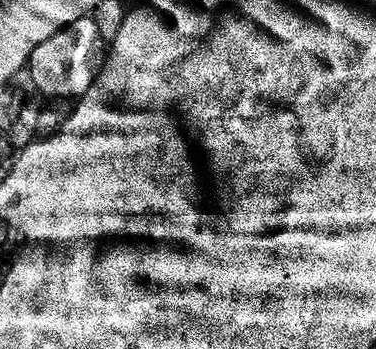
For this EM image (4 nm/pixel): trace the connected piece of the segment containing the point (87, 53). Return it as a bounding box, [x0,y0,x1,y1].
[28,16,107,100]

